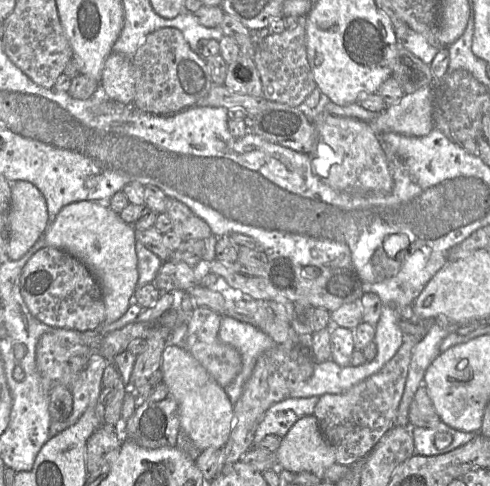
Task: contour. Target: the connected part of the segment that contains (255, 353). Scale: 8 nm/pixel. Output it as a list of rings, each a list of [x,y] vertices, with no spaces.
[[[222,316],[218,333],[220,341],[234,346],[242,357],[242,370],[227,387],[225,393],[233,405],[242,394],[243,386],[250,378],[258,357],[277,344],[267,334],[251,324],[228,316]]]

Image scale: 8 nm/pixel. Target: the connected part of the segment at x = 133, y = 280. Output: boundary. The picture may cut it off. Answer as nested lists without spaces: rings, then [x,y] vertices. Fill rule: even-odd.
[[[80,201],[61,209],[51,227],[46,228],[44,242],[45,247],[67,252],[89,269],[103,294],[104,324],[111,324],[126,313],[139,278],[135,229],[132,225],[125,223],[107,204]]]

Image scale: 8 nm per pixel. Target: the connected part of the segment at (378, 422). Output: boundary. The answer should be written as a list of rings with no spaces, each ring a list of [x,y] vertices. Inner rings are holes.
[[[428,318],[412,324],[418,326],[418,335],[403,335],[403,344],[379,372],[344,393],[325,394],[319,397],[314,416],[324,437],[335,450],[337,464],[351,466],[365,459],[383,435],[395,426],[412,350],[437,323],[433,322],[433,318]]]

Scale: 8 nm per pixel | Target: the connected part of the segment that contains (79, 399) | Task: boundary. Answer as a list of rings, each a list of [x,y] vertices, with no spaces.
[[[93,353],[87,367],[71,390],[73,397],[71,415],[64,421],[51,421],[49,427],[50,438],[75,424],[90,406],[96,406],[102,425],[104,425],[103,415],[105,406],[99,402],[99,397],[103,388],[103,372],[107,364],[108,361],[103,356],[99,353]]]

